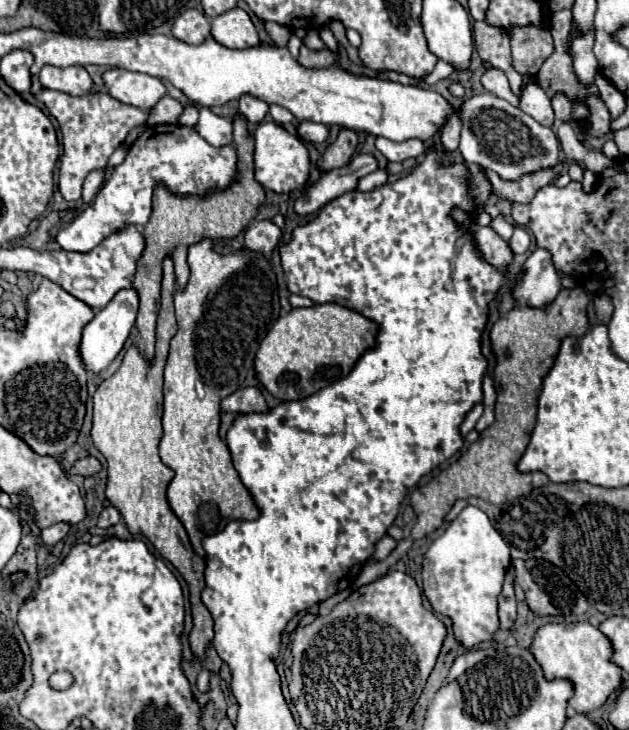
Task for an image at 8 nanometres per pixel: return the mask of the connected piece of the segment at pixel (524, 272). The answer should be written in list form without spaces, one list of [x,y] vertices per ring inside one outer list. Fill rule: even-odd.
[[[533,250],[523,262],[513,290],[513,300],[533,308],[545,308],[561,290],[561,278],[547,250]]]

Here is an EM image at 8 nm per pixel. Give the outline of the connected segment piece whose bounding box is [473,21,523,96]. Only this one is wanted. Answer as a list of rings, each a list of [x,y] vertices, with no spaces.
[[[477,21],[473,24],[473,38],[475,38],[475,48],[477,48],[481,60],[501,68],[509,78],[509,86],[511,86],[513,94],[519,96],[523,76],[513,70],[513,64],[511,64],[513,52],[511,52],[511,42],[509,42],[509,36],[505,34],[505,30],[489,26],[484,21]]]

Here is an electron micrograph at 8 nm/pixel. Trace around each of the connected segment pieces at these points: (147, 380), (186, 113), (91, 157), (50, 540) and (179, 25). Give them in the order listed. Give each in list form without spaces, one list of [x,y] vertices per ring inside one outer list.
[[[165,258],[163,262],[163,292],[161,292],[161,308],[157,318],[157,348],[155,358],[147,362],[135,348],[127,350],[119,370],[107,378],[97,392],[93,394],[93,444],[97,450],[107,458],[109,464],[109,482],[105,496],[107,500],[121,512],[127,528],[133,534],[143,534],[157,552],[169,560],[179,574],[185,578],[189,586],[189,604],[191,604],[191,616],[193,616],[193,628],[187,636],[191,652],[195,656],[203,656],[205,650],[213,642],[213,618],[205,604],[201,602],[201,590],[205,588],[203,570],[205,560],[199,558],[191,544],[189,536],[179,522],[179,518],[173,514],[173,510],[167,504],[167,484],[173,478],[173,472],[161,462],[157,446],[163,436],[161,428],[161,414],[163,414],[163,366],[169,354],[169,342],[173,334],[177,332],[177,320],[175,320],[175,308],[173,308],[173,296],[175,296],[175,274],[173,274],[173,262],[171,258]]]
[[[189,104],[189,106],[183,110],[183,114],[179,116],[177,124],[179,124],[179,126],[195,126],[197,120],[199,120],[199,110],[197,110],[193,104]]]
[[[43,88],[35,94],[35,98],[47,106],[47,110],[51,112],[51,116],[55,116],[63,132],[65,154],[61,156],[59,164],[59,192],[65,200],[79,200],[85,176],[95,168],[105,168],[109,156],[119,148],[123,138],[133,128],[143,126],[149,120],[149,112],[143,112],[135,106],[127,106],[103,92],[73,98],[69,94]]]
[[[61,522],[61,524],[53,524],[53,526],[45,528],[45,530],[41,530],[41,540],[45,542],[45,546],[53,546],[53,544],[57,544],[61,538],[67,536],[69,528],[71,528],[71,526],[65,524],[65,522]]]
[[[199,10],[183,12],[173,24],[173,36],[187,44],[203,44],[205,38],[211,34],[211,22]]]

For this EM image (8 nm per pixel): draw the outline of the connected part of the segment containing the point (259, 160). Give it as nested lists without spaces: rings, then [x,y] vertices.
[[[263,122],[253,132],[253,138],[255,138],[255,178],[261,186],[277,194],[299,192],[307,186],[311,162],[307,146],[297,136],[289,134],[283,126],[277,126],[275,122]]]

